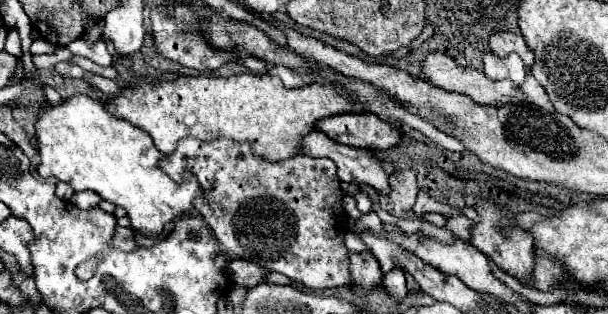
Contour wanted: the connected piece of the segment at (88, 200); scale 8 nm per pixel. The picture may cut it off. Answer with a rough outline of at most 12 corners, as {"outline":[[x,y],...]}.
{"outline":[[74,192],[70,202],[80,210],[96,208],[100,196],[96,192]]}

